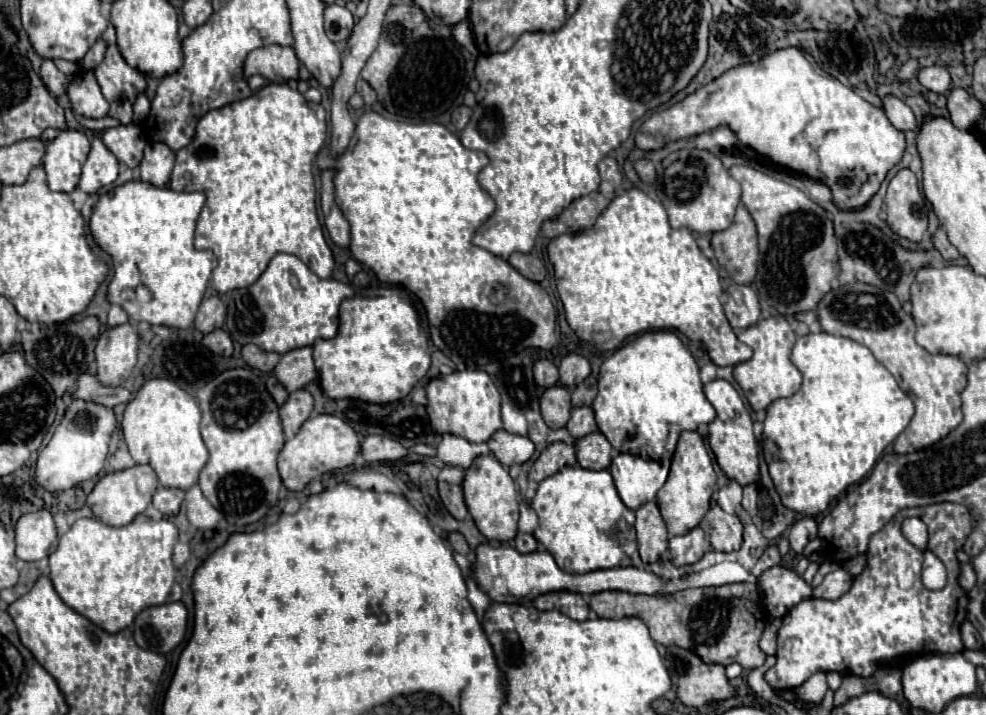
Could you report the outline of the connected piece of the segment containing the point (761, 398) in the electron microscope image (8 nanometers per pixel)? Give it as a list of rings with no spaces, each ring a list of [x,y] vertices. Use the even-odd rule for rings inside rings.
[[[772,316],[772,318],[762,318],[754,326],[742,330],[738,334],[738,340],[748,344],[754,350],[754,356],[746,360],[744,364],[734,366],[734,378],[744,390],[750,406],[754,410],[766,410],[770,402],[782,396],[792,396],[800,384],[802,384],[802,374],[800,370],[790,362],[790,352],[796,342],[796,334],[788,320],[784,316]]]

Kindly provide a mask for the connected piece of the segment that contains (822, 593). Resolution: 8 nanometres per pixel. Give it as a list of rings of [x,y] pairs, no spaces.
[[[838,568],[826,574],[824,582],[814,590],[814,596],[824,600],[838,600],[842,594],[848,592],[850,586],[852,586],[852,576],[844,568]]]

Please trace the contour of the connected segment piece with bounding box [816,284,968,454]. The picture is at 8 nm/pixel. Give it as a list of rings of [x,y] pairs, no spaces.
[[[844,284],[824,294],[824,300],[816,306],[816,316],[824,332],[846,336],[866,346],[916,404],[916,414],[912,416],[908,428],[896,438],[894,452],[908,454],[922,450],[944,438],[962,422],[960,392],[968,382],[966,364],[958,356],[930,354],[918,346],[914,340],[914,320],[902,310],[896,294],[872,284]]]

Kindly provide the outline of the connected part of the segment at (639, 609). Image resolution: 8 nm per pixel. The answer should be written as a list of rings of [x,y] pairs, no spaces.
[[[724,584],[718,588],[692,588],[666,596],[632,596],[628,592],[598,592],[592,594],[590,608],[600,618],[636,616],[644,620],[654,642],[664,646],[682,646],[694,650],[704,662],[728,666],[738,662],[742,668],[760,668],[766,654],[758,642],[766,626],[766,614],[760,606],[758,586]]]

